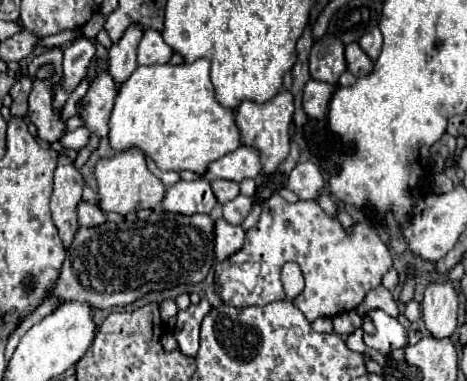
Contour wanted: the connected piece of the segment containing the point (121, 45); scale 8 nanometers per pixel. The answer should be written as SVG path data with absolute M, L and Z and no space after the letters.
M130 26L126 30L126 34L122 36L122 40L118 44L114 44L110 48L110 72L112 78L116 80L116 90L120 90L120 84L124 84L124 80L128 80L128 76L136 70L136 48L142 36L142 28L140 26Z

